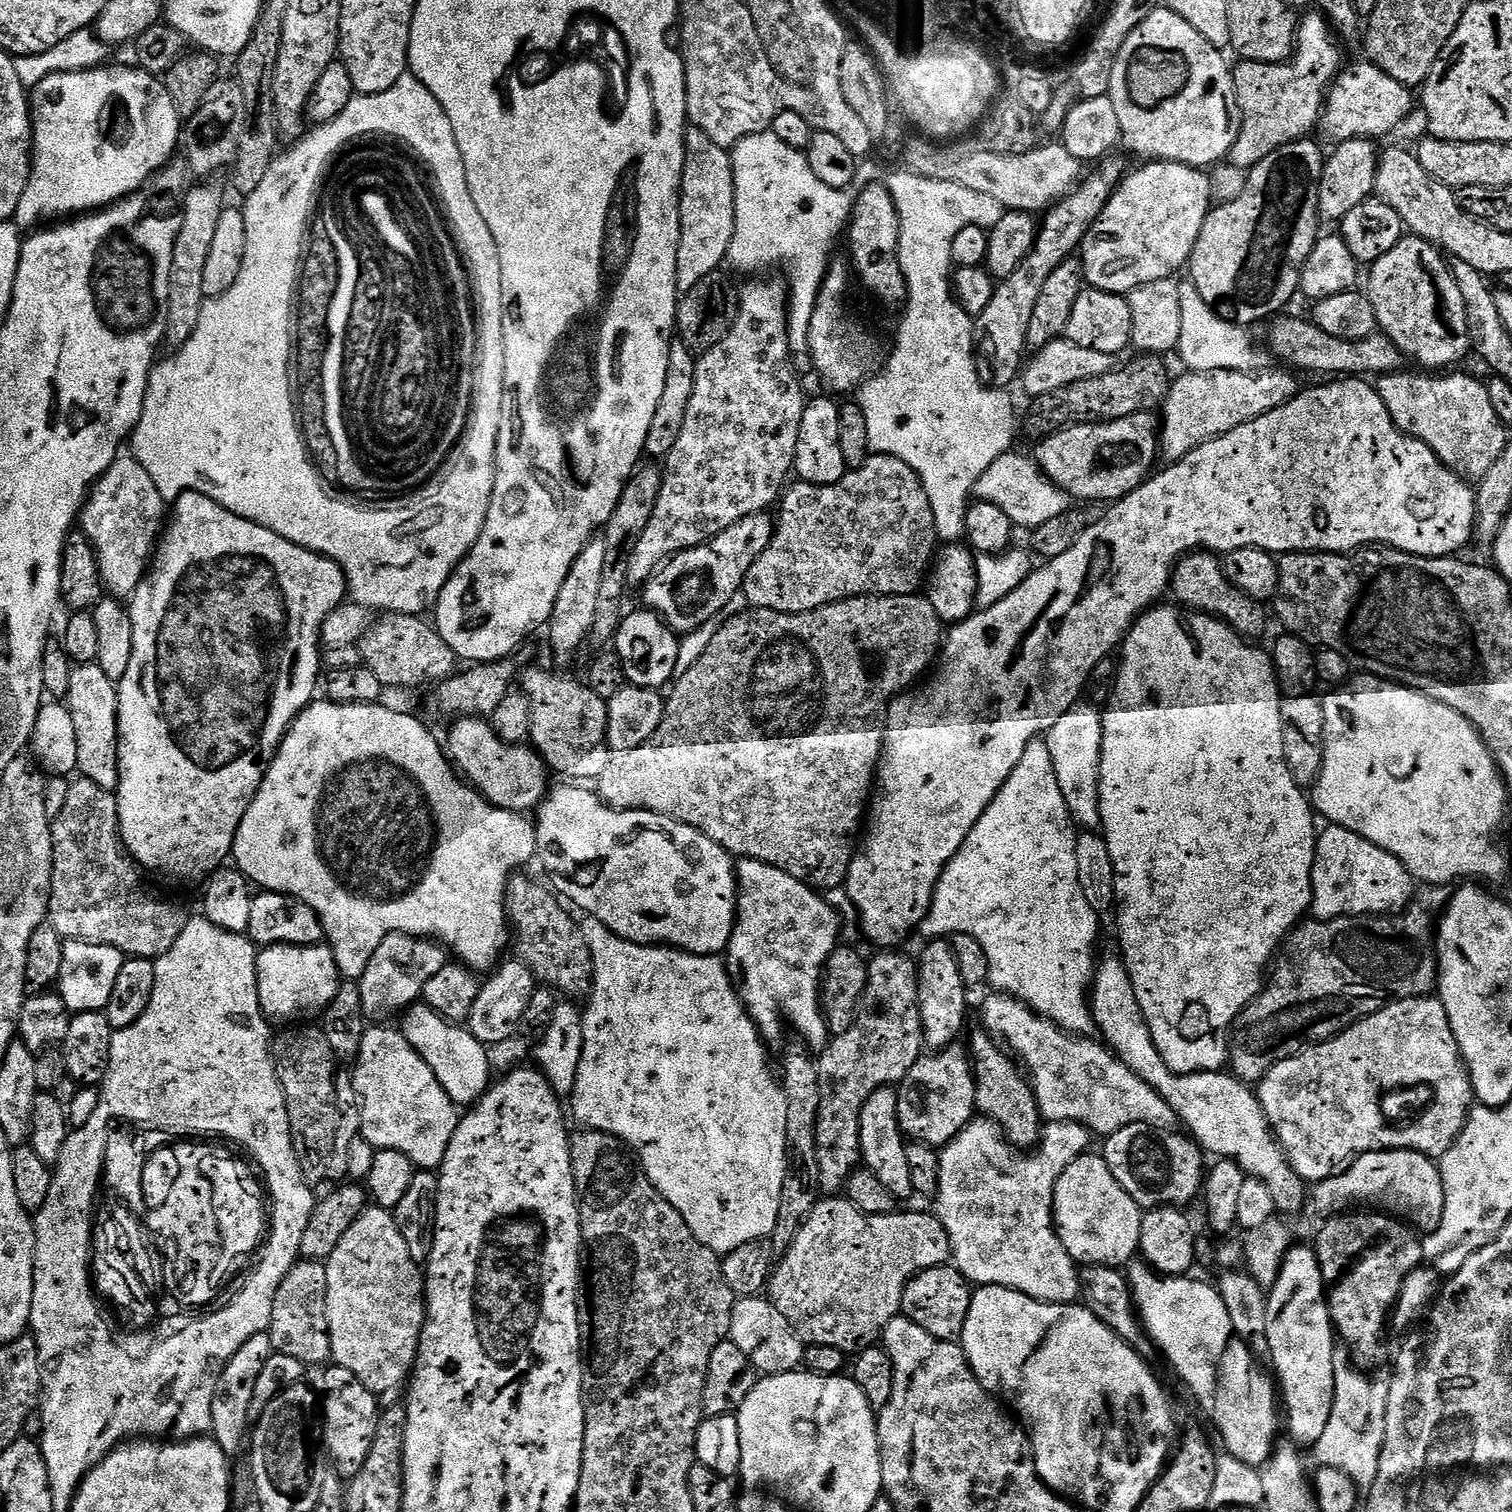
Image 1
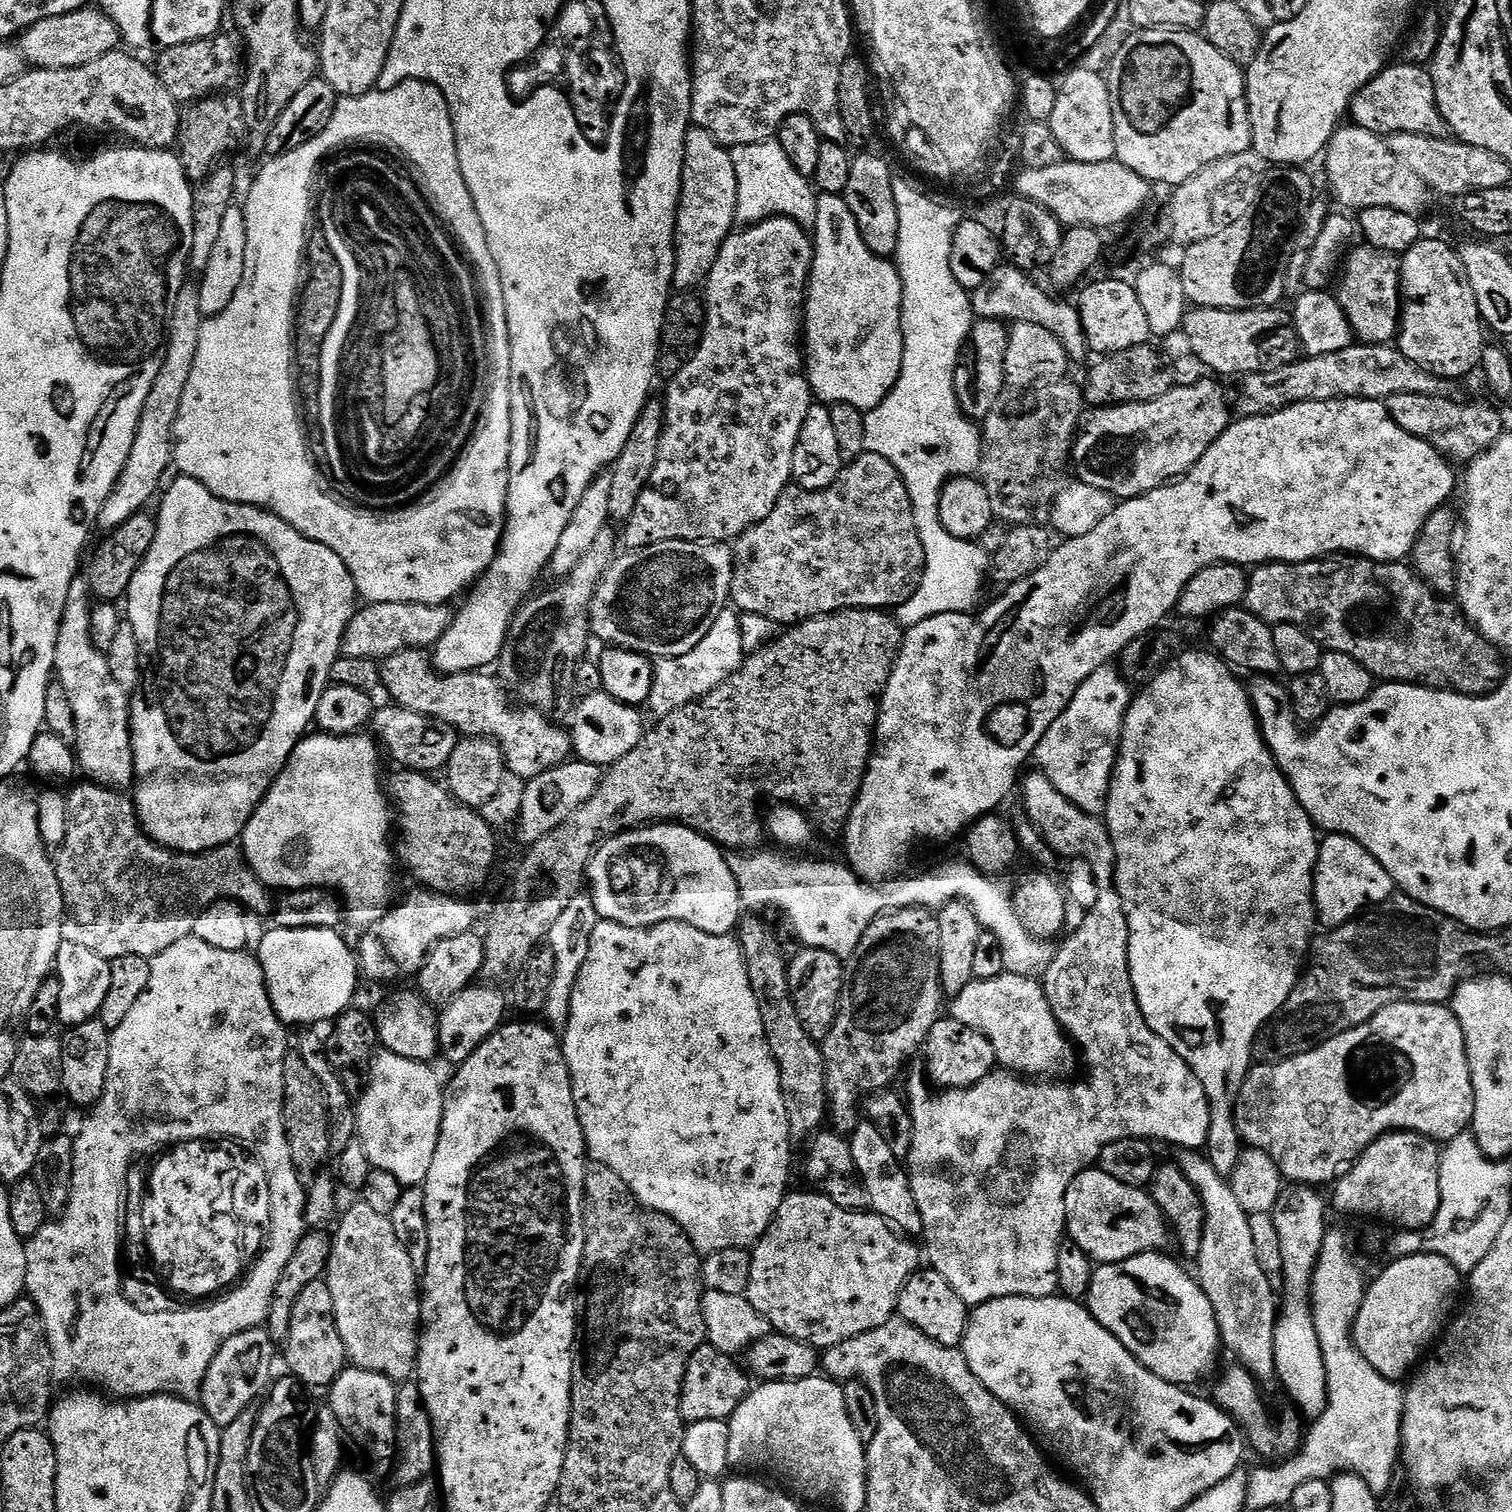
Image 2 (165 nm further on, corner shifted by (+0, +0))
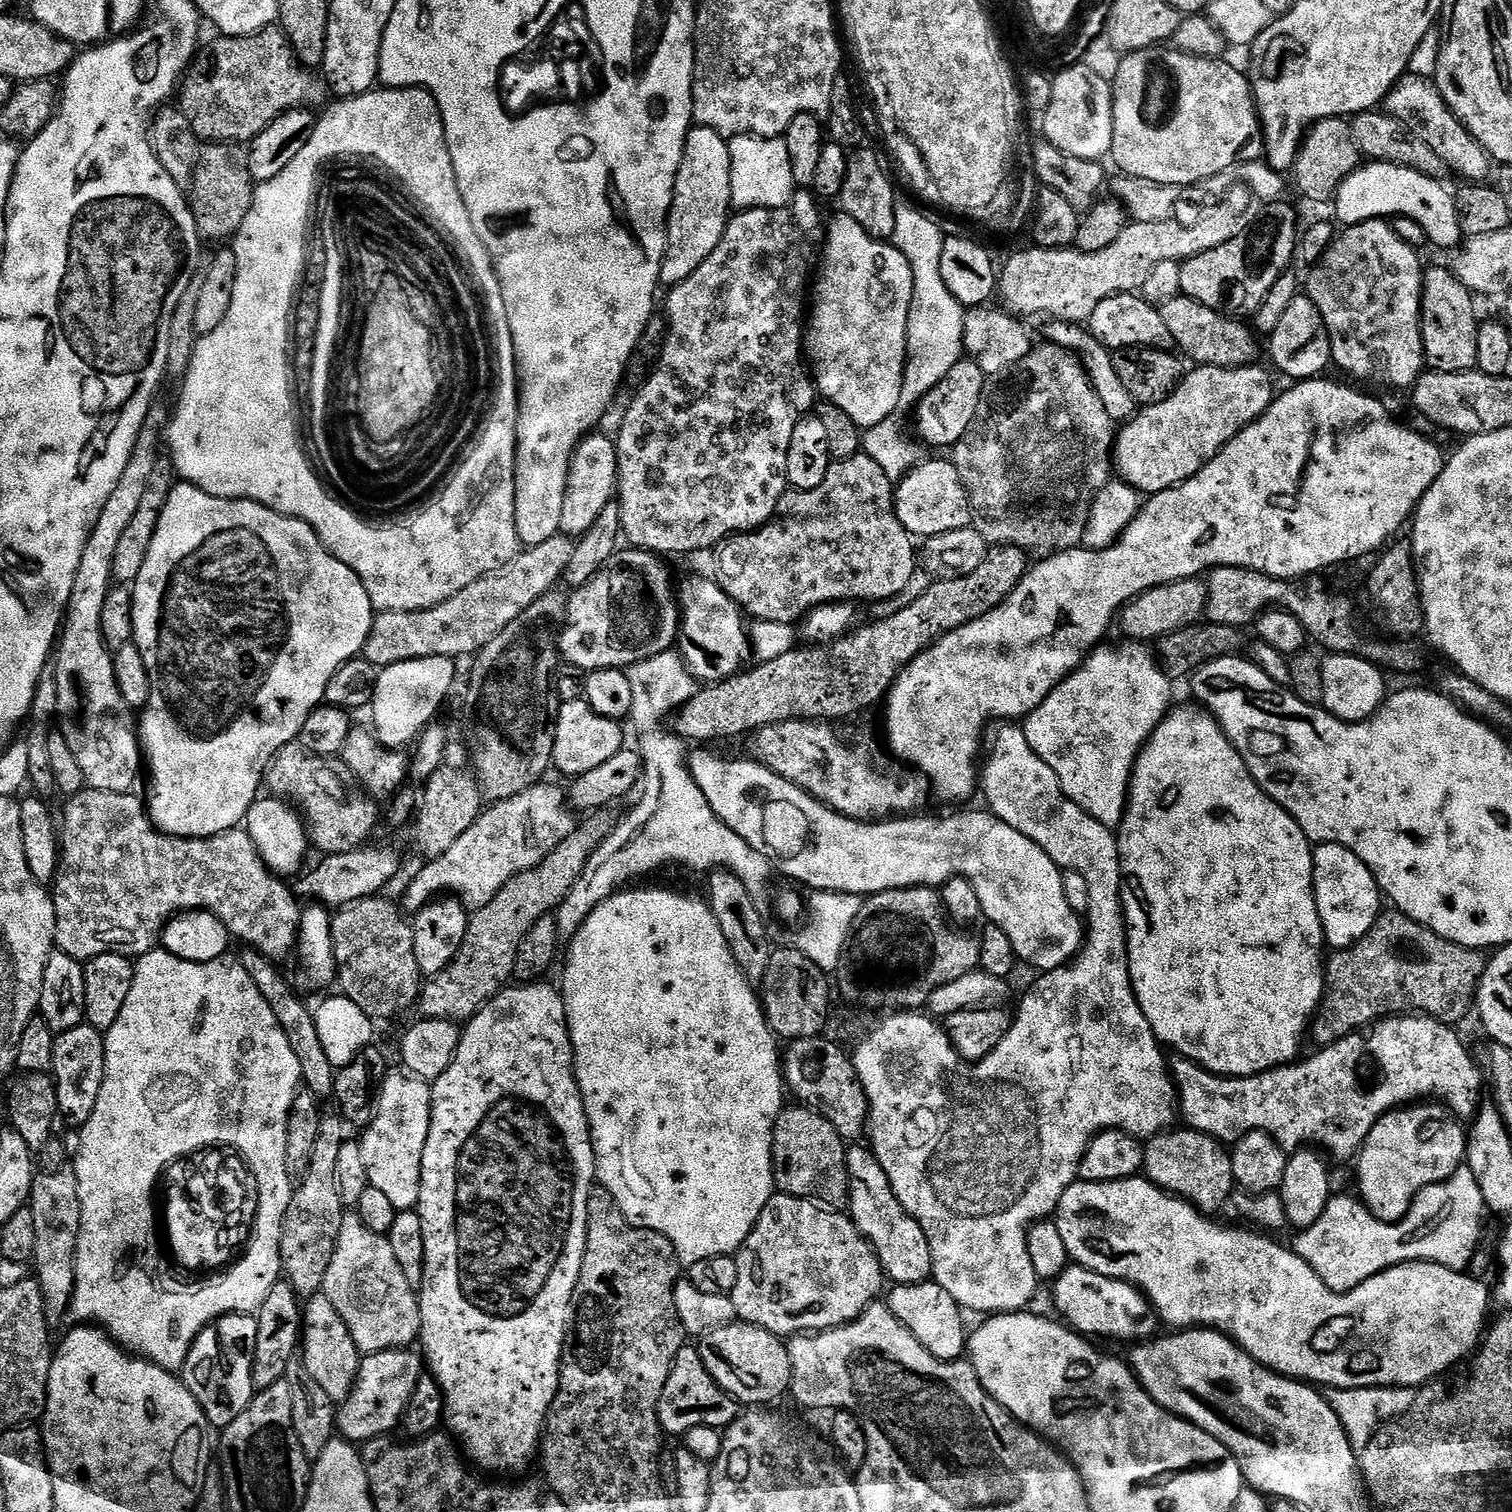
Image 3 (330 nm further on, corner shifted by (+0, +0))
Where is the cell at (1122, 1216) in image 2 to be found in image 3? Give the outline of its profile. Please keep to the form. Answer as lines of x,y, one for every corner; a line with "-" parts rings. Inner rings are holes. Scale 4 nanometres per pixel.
1133,1178
1130,1180
1115,1180
1114,1182
1077,1182
1071,1184
1062,1194
1054,1213
1054,1219
1058,1226
1058,1234
1062,1234
1062,1242
1066,1242
1066,1250
1069,1257
1079,1267
1089,1268
1098,1274
1106,1274
1110,1278
1125,1280
1128,1284
1135,1284
1145,1296
1148,1297
1152,1307
1156,1309
1159,1319
1169,1324
1172,1330
1187,1330
1197,1326
1211,1326
1218,1332
1236,1341
1236,1344
1250,1358
1254,1358
1264,1368
1271,1372
1278,1372
1282,1376
1301,1382
1307,1382
1312,1386
1325,1384
1325,1389
1333,1388
1414,1388
1419,1389
1427,1385
1435,1376
1448,1372
1459,1360
1467,1361
1477,1351
1482,1337
1486,1332
1484,1315
1488,1312
1488,1300
1490,1304
1490,1288
1480,1280
1468,1276
1467,1271
1455,1272
1441,1264
1435,1264
1429,1260
1411,1260
1408,1264
1399,1264
1379,1272
1373,1276
1364,1277
1354,1290
1349,1292
1335,1292
1314,1274
1314,1270
1305,1260
1292,1251
1291,1247
1279,1244
1271,1240
1263,1231
1251,1232
1248,1228
1231,1228
1228,1224
1219,1224
1219,1219
1211,1215
1199,1212
1195,1206
1187,1200
1181,1200
1170,1192
1164,1192
1157,1184
1152,1184
1147,1178

